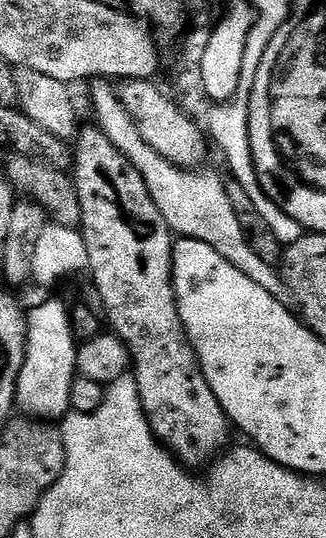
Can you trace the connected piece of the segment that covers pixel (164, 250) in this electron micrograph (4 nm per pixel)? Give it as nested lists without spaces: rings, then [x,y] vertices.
[[[92,126],[85,132],[83,129],[74,147],[76,147],[74,183],[80,199],[79,227],[86,242],[87,271],[92,272],[96,292],[104,303],[103,315],[107,323],[108,320],[112,323],[111,331],[119,336],[120,341],[128,348],[130,368],[136,378],[140,401],[156,439],[185,468],[203,469],[211,465],[229,447],[230,421],[222,410],[218,398],[214,398],[210,382],[206,382],[204,371],[200,369],[200,359],[188,341],[184,323],[178,314],[176,290],[172,287],[174,233],[169,228],[166,218],[162,218],[162,210],[154,206],[154,198],[150,198],[150,190],[142,174],[124,157],[122,150],[118,150],[118,146],[114,146],[114,142],[106,138],[106,134],[101,132],[99,127]]]

